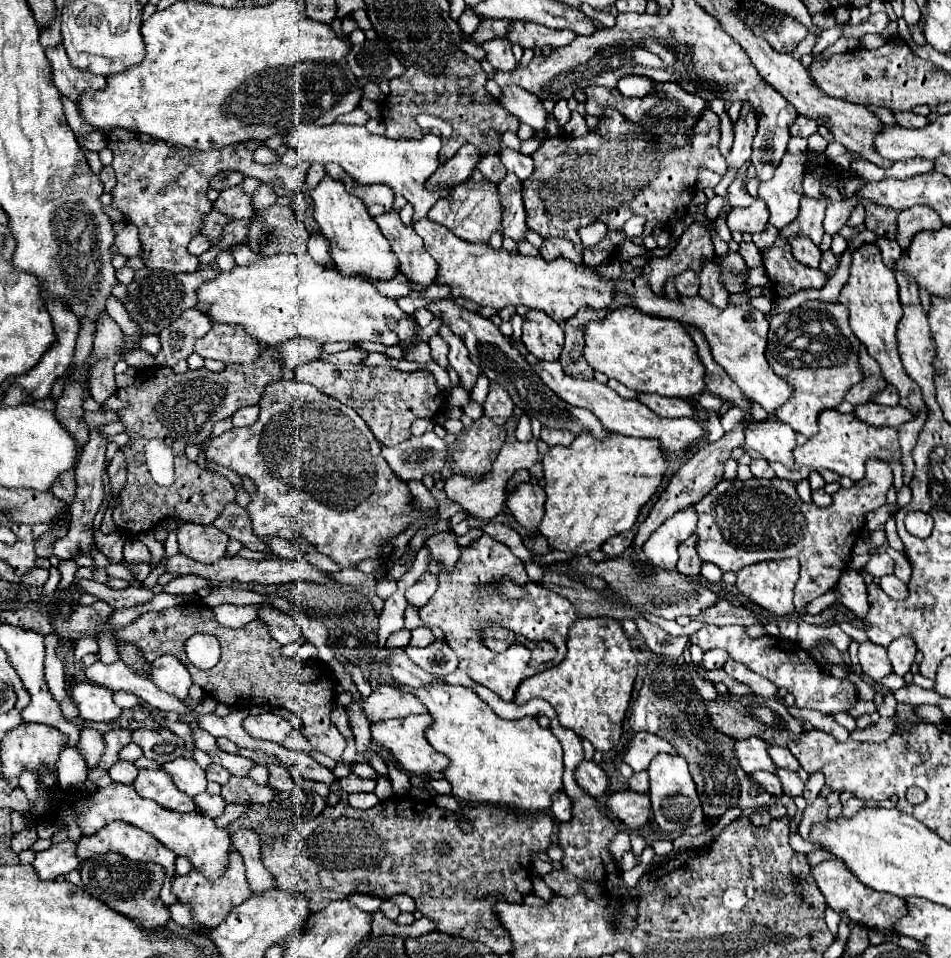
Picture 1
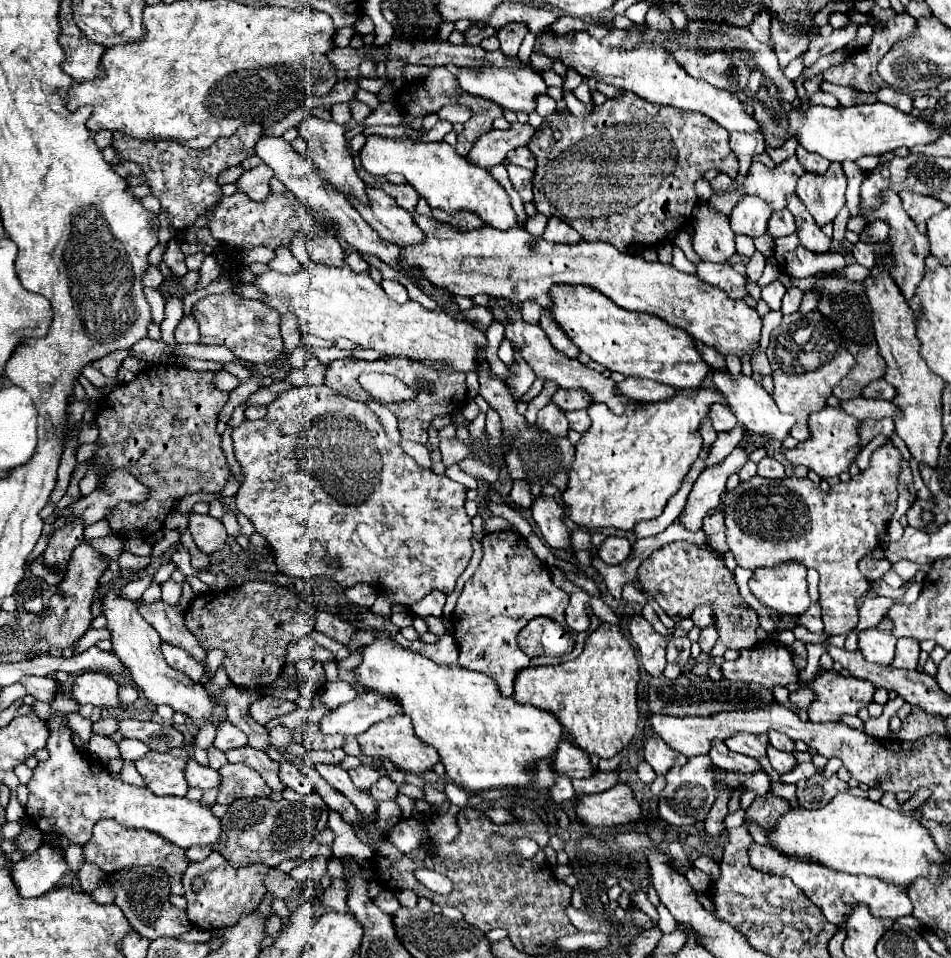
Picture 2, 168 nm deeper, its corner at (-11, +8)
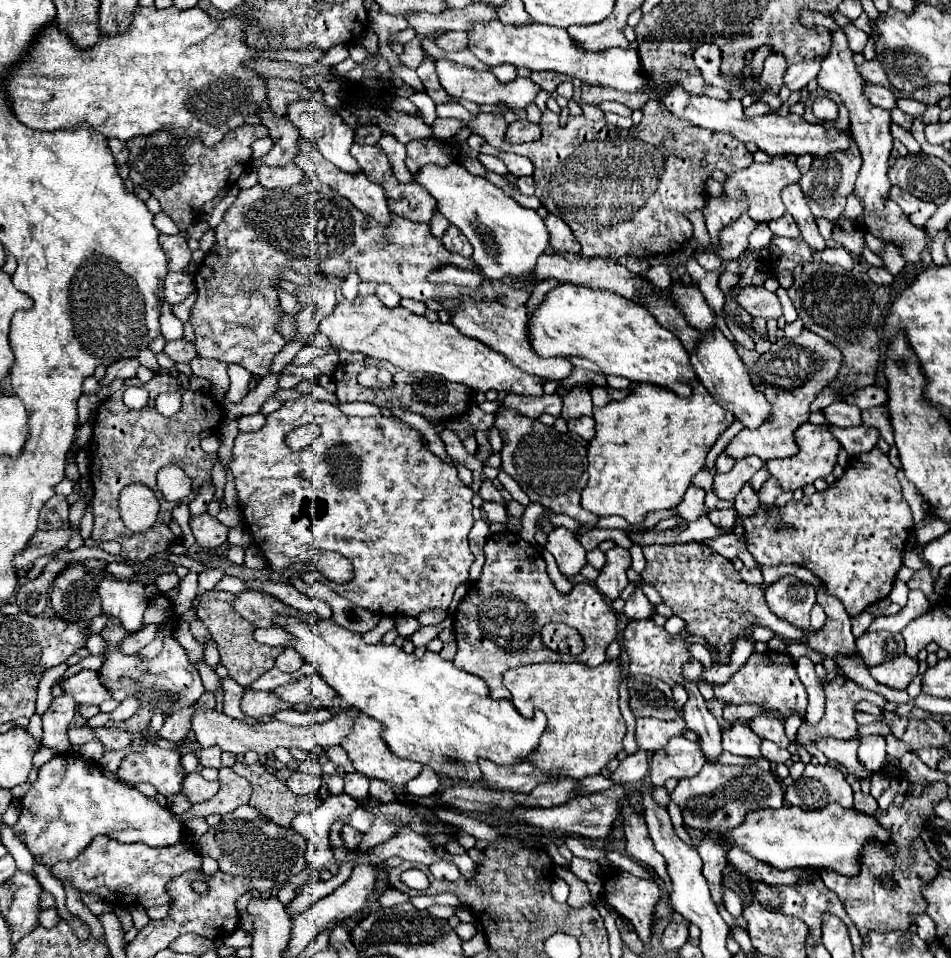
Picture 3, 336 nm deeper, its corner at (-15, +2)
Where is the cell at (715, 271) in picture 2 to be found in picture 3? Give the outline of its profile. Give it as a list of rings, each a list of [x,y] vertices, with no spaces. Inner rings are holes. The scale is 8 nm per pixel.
[[[748,286],[742,288],[736,296],[736,302],[754,318],[780,318],[782,316],[782,306],[776,296],[776,292],[768,292],[764,286]]]

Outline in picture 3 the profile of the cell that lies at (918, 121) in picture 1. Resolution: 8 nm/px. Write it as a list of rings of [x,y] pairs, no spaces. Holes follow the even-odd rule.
[[[864,82],[862,90],[864,90],[864,96],[866,96],[874,106],[880,106],[880,108],[886,108],[886,110],[896,108],[896,96],[894,96],[888,88],[884,88],[884,86],[880,86],[880,84]]]

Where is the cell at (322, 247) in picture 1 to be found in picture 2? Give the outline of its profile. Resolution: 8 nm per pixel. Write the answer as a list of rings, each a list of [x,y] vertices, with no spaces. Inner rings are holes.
[[[348,252],[348,254],[344,256],[344,262],[346,262],[354,272],[364,272],[364,270],[368,270],[368,262],[366,262],[358,252]]]

